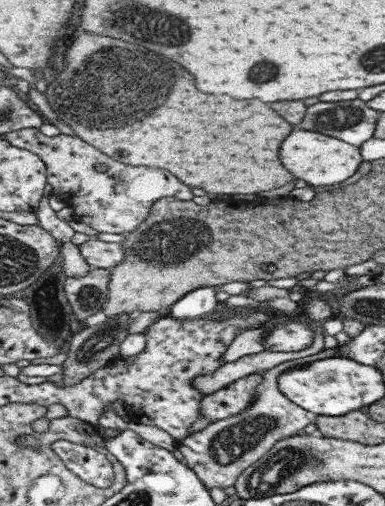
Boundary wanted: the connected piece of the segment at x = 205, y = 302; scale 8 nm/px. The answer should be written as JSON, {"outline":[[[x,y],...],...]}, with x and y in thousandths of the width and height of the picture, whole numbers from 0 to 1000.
{"outline":[[[551,565],[512,567],[470,585],[431,611],[431,623],[449,628],[501,628],[548,619],[561,607],[561,571]]]}

